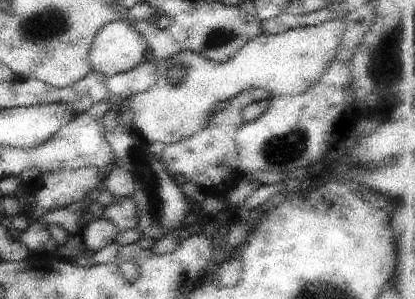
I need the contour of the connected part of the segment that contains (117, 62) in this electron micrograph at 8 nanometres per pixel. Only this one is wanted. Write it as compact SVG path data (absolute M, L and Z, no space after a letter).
M129 21L111 22L94 41L91 52L93 72L101 72L107 79L130 72L146 61L147 49L145 38Z

